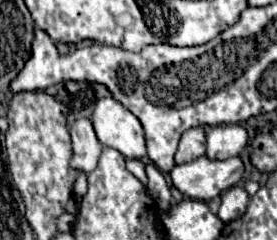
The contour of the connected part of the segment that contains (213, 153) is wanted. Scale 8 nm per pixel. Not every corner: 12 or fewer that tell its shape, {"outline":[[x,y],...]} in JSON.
{"outline":[[239,125],[207,131],[207,157],[225,161],[247,145]]}

